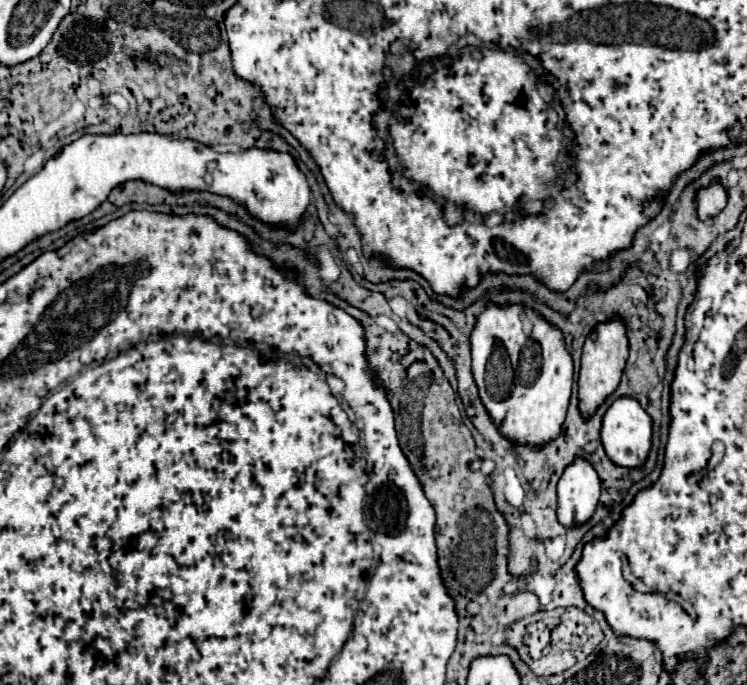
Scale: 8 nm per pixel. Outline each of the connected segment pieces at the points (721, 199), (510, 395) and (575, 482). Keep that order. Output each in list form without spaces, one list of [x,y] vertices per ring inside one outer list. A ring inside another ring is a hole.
[[[712,180],[706,188],[700,188],[696,192],[696,216],[698,220],[714,218],[722,212],[722,208],[728,202],[728,192],[722,186],[720,180]]]
[[[488,302],[484,312],[478,314],[476,326],[470,334],[472,344],[472,370],[474,380],[480,390],[480,398],[488,408],[488,414],[496,420],[500,432],[516,442],[516,444],[536,444],[542,446],[560,434],[560,426],[564,422],[568,400],[572,392],[572,376],[574,364],[572,354],[566,346],[564,332],[550,324],[536,310],[526,308],[524,304],[506,304],[500,306],[496,302]]]
[[[576,456],[558,482],[558,520],[564,526],[584,524],[596,510],[600,480],[584,456]]]

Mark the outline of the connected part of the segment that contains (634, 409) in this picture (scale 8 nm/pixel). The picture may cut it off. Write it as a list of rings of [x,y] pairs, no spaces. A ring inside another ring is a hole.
[[[622,396],[612,402],[602,418],[602,444],[610,460],[618,466],[642,466],[650,452],[650,438],[652,438],[652,420],[644,412],[644,408],[630,396]]]

